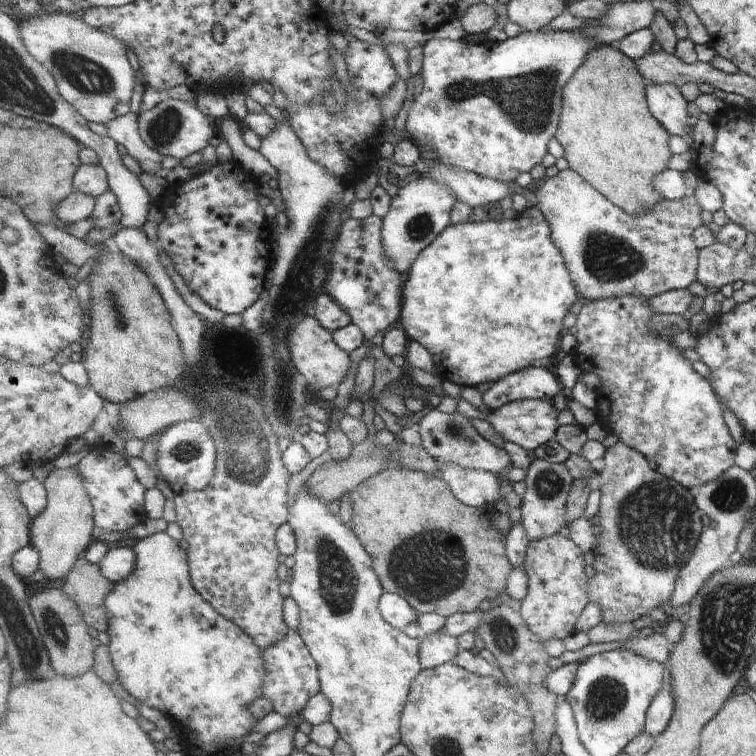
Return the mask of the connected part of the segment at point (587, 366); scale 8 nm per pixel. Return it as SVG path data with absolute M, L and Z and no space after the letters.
M627 295L616 299L583 301L575 324L578 345L574 357L583 372L595 372L601 380L601 394L610 405L609 415L602 421L611 428L612 434L642 452L654 469L692 490L693 487L711 483L731 468L737 446L729 436L719 398L711 385L693 371L691 361L673 344L672 337L660 338L649 330L647 324L655 314L648 305L650 300Z

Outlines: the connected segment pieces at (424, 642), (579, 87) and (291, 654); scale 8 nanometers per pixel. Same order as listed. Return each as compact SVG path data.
M446 628L438 629L428 635L422 634L417 638L421 640L419 662L421 668L432 669L455 660L460 646L458 637L451 636Z
M603 44L589 53L587 62L573 75L564 94L565 112L556 139L565 148L564 158L569 161L571 168L613 204L634 217L640 217L665 199L656 189L654 181L656 176L670 168L674 155L669 150L671 135L653 116L648 103L648 86L636 62L621 52L618 45Z
M290 630L282 641L262 651L268 670L264 680L264 696L272 700L274 710L285 717L293 713L301 714L309 699L321 693L322 689L318 666L308 645L299 632Z

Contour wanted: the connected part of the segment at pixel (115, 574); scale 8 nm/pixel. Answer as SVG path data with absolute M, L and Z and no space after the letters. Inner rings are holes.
M117 546L109 549L99 562L103 576L118 583L127 579L136 566L137 553L134 547Z

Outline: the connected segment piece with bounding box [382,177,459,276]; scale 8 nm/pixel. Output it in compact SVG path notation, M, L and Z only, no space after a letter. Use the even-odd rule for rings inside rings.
M418 177L398 189L396 197L392 198L389 214L384 218L382 240L384 254L392 259L395 268L402 275L406 276L424 248L433 244L435 239L454 223L452 210L458 202L456 194L447 185L425 177Z

